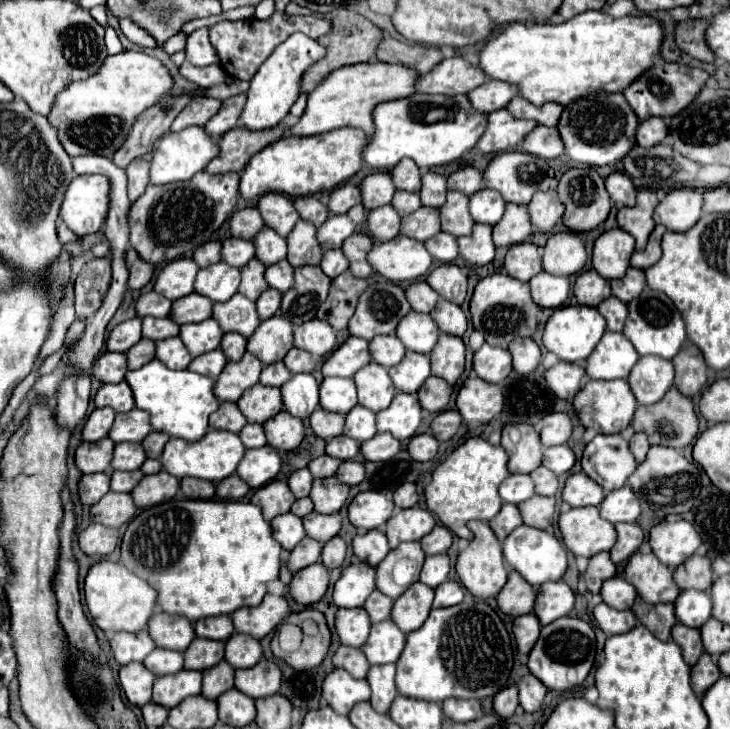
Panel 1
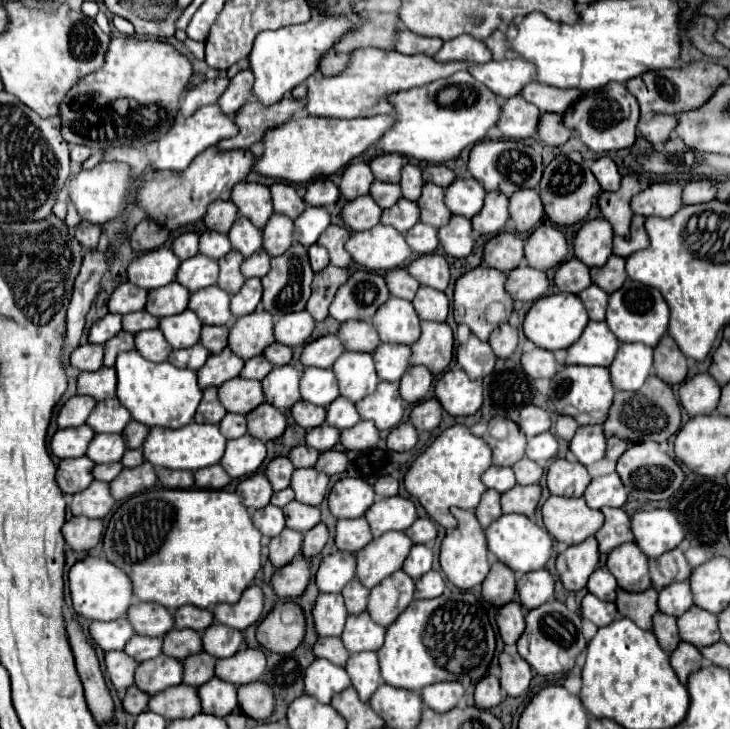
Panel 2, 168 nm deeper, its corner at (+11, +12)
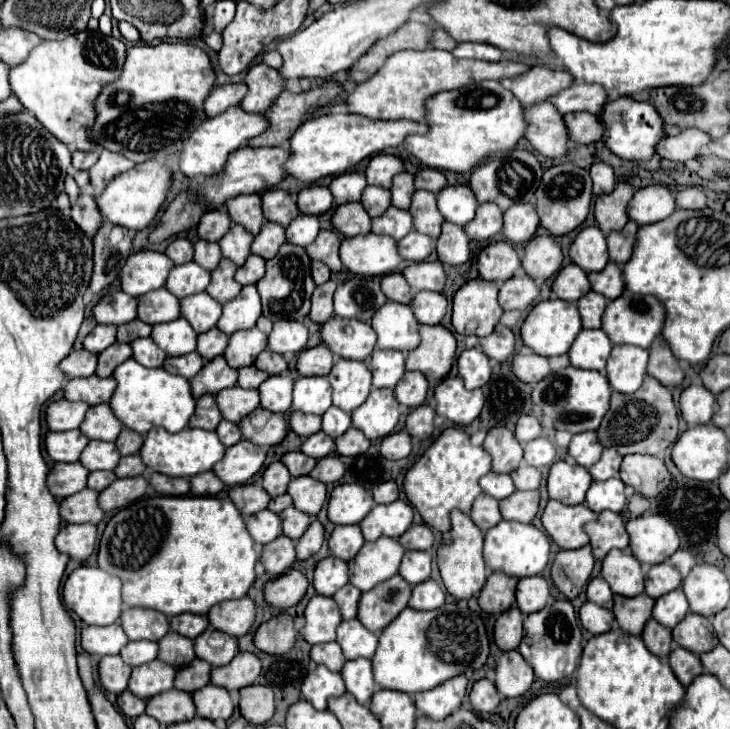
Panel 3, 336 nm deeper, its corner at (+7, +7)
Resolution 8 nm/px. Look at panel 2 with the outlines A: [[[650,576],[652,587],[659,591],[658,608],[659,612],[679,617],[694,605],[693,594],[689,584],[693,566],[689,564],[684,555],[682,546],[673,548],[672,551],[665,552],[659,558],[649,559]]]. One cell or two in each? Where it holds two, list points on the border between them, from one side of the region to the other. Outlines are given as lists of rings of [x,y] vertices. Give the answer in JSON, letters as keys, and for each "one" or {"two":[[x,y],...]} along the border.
{"A":{"two":[[688,581],[682,580],[669,583],[659,591]]}}

